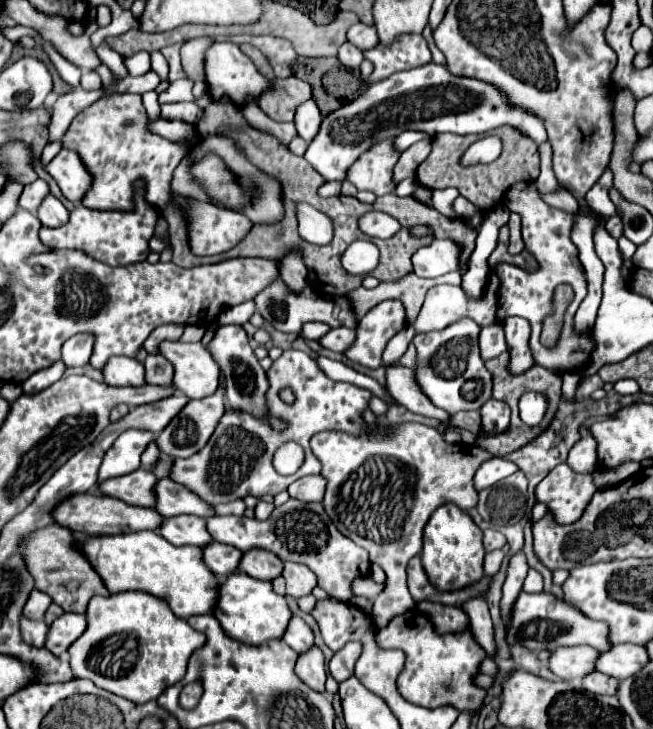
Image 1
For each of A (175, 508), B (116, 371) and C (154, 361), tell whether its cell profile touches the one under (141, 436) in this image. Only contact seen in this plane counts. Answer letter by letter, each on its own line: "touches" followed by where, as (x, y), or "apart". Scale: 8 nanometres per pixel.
A: apart
B: apart
C: apart

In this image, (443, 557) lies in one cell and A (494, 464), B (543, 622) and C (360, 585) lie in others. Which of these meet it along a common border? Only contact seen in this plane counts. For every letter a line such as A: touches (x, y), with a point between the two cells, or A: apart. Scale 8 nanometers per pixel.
A: apart
B: apart
C: apart

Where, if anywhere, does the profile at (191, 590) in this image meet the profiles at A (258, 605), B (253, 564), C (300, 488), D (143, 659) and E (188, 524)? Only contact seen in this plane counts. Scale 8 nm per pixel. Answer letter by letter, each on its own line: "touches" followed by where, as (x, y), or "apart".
A: touches (216, 598)
B: apart
C: apart
D: touches (155, 596)
E: touches (174, 544)

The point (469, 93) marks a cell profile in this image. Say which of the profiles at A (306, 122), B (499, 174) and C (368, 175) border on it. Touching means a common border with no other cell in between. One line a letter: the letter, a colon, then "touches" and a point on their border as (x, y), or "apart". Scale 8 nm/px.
A: touches (317, 129)
B: touches (519, 132)
C: touches (364, 152)

